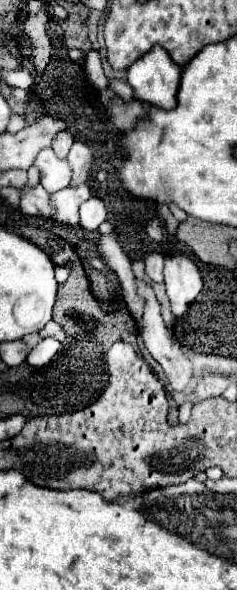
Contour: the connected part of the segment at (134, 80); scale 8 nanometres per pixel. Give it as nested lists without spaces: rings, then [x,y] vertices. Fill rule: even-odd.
[[[154,46],[152,50],[148,50],[140,60],[136,60],[130,68],[128,68],[128,84],[134,90],[134,100],[142,102],[142,104],[150,104],[150,106],[158,106],[158,108],[172,108],[176,106],[176,94],[178,94],[178,86],[180,86],[180,76],[182,76],[182,68],[176,66],[170,58],[168,52],[162,46]]]

